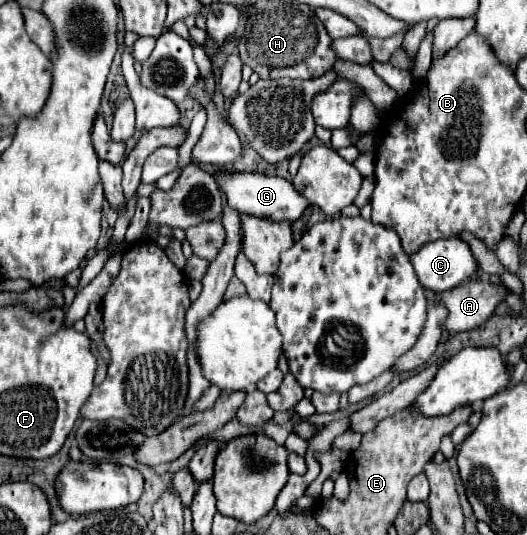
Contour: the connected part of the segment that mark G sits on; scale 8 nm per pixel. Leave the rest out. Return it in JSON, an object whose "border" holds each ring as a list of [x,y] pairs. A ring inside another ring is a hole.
{"border":[[[235,173],[235,175],[217,175],[217,185],[219,189],[225,191],[227,203],[235,209],[239,209],[245,215],[269,219],[269,221],[297,221],[305,209],[309,207],[309,201],[301,197],[291,181],[277,177],[277,175],[263,175],[263,173]]]}

